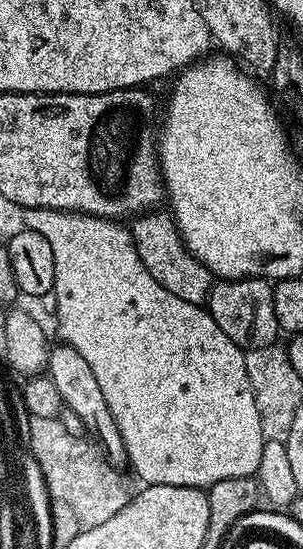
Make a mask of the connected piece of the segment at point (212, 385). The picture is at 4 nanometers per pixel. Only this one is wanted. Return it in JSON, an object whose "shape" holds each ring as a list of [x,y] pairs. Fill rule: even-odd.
{"shape":[[[27,209],[26,227],[44,235],[52,246],[52,259],[56,259],[56,279],[54,280],[54,309],[58,312],[58,333],[65,344],[76,347],[80,356],[92,367],[92,375],[96,375],[96,383],[100,383],[100,392],[108,402],[108,411],[112,411],[112,419],[116,419],[116,427],[124,439],[126,461],[134,468],[136,476],[142,480],[143,486],[167,485],[168,487],[192,487],[209,490],[210,486],[220,483],[220,479],[229,477],[254,477],[260,467],[264,452],[266,436],[262,433],[260,411],[256,407],[256,395],[252,391],[252,383],[248,381],[246,353],[212,319],[209,308],[201,304],[186,303],[171,292],[166,291],[152,279],[146,267],[140,261],[133,242],[131,230],[125,224],[110,221],[107,217],[97,217],[87,213],[69,213],[59,209]]]}

